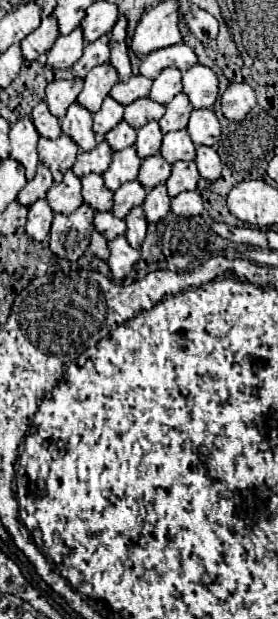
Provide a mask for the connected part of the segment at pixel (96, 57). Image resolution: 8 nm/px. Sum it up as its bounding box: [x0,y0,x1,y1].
[72,35,110,77]

